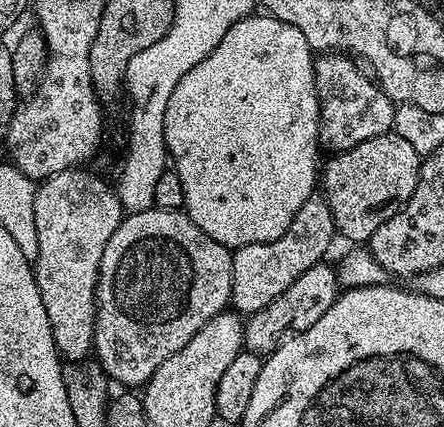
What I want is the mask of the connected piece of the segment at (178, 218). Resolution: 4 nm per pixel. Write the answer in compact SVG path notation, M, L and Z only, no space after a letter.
M154 208L138 214L126 213L122 217L119 228L115 228L111 240L107 240L107 248L103 248L103 260L99 266L99 276L97 277L97 319L93 333L93 350L95 351L95 358L97 354L99 360L97 362L101 370L114 383L116 381L122 382L125 385L122 387L144 387L150 376L155 372L155 368L159 368L159 364L163 364L163 360L167 360L167 356L175 356L175 352L179 352L179 348L183 348L183 344L187 344L187 340L191 340L191 336L195 336L195 332L199 332L199 328L203 328L203 324L207 324L207 320L211 320L217 314L222 313L230 305L229 297L231 296L232 283L233 256L230 247L211 240L211 236L207 236L207 232L203 232L189 219L184 209L158 210Z

